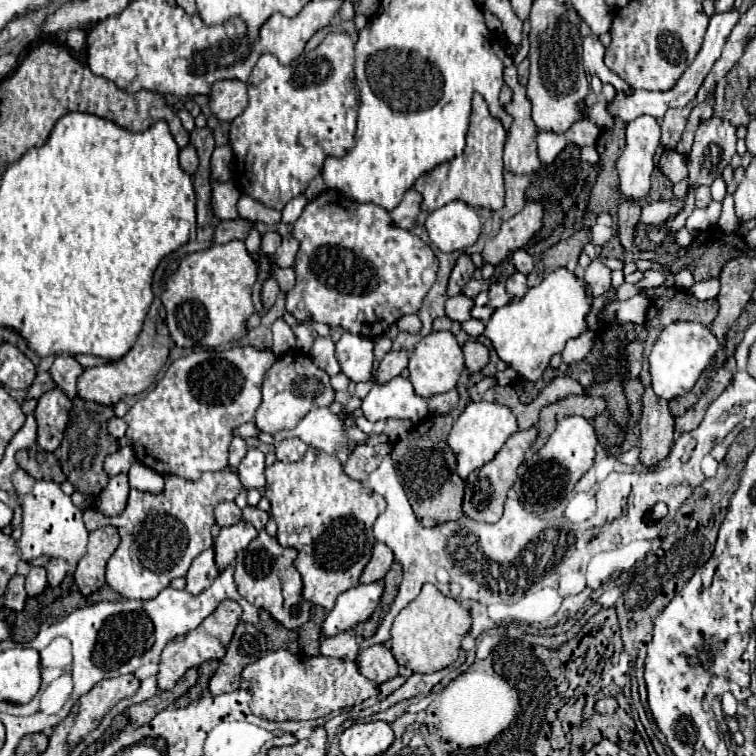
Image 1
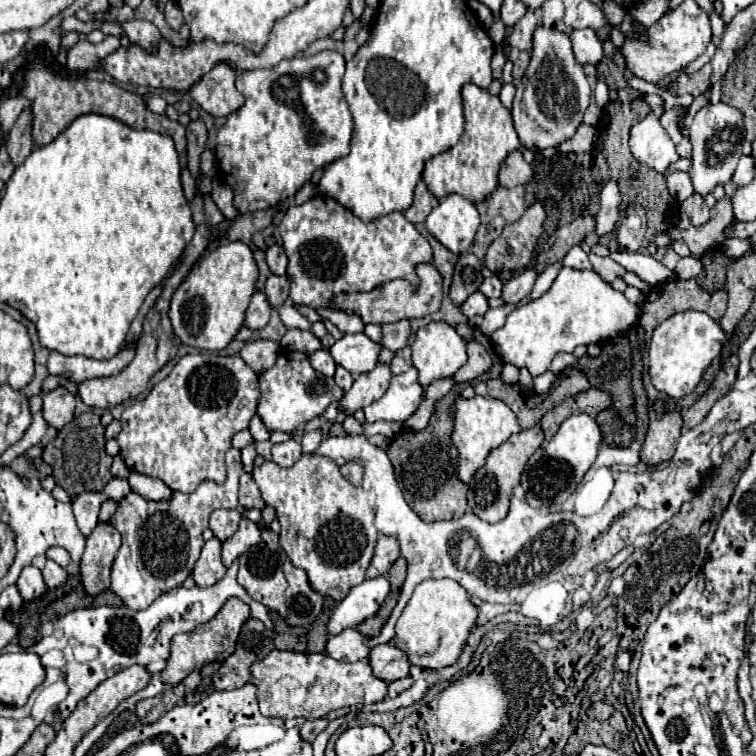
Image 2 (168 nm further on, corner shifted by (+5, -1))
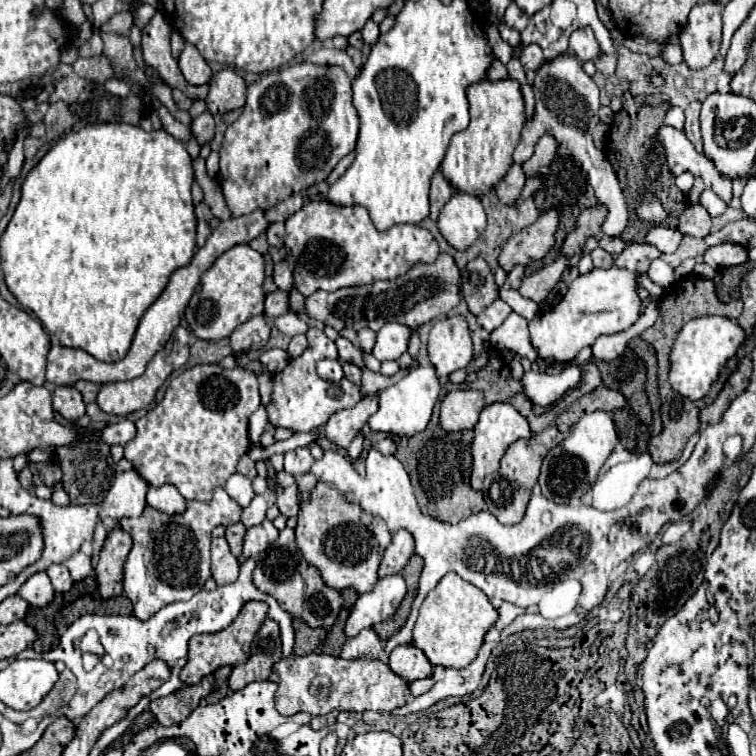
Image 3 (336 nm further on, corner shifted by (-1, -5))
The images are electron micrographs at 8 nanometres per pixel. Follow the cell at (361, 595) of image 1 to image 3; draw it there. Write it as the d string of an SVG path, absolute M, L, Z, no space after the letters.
M389 575L379 579L373 591L359 595L357 603L353 605L347 617L345 635L355 637L359 631L373 627L385 621L387 617L391 617L397 611L405 593L407 593L407 587L401 575Z

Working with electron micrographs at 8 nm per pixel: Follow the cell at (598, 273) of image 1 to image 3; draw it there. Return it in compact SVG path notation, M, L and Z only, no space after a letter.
M629 245L617 259L615 259L615 267L621 267L621 269L627 269L627 271L633 271L633 273L639 273L639 283L655 297L659 299L663 295L663 287L655 285L653 281L649 281L647 277L647 269L649 269L649 263L653 259L659 258L661 251L653 245Z

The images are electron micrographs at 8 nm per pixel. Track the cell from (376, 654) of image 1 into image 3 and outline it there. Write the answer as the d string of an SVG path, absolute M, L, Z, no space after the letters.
M399 645L389 655L389 669L399 675L403 681L411 683L415 679L425 679L431 675L431 663L427 663L427 657L423 651L419 651L413 645Z

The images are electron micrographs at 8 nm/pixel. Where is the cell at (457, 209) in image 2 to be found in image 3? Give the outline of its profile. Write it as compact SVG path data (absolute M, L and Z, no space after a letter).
M455 193L439 213L437 227L451 247L469 249L487 227L487 217L479 197Z

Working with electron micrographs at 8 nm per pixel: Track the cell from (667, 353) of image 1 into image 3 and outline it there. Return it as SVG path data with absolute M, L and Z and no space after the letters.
M727 317L691 319L689 323L683 325L683 329L677 335L677 339L671 347L671 353L669 353L671 387L691 401L701 399L709 391L711 383L717 379L717 375L719 375L721 367L727 363L727 359L735 355L737 347L743 343L743 339L745 339L743 329Z

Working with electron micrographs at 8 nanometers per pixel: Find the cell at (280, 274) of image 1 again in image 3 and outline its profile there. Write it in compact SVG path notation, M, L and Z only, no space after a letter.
M277 289L267 295L267 299L265 299L265 315L267 317L273 319L279 315L285 315L287 311L289 311L289 291Z

